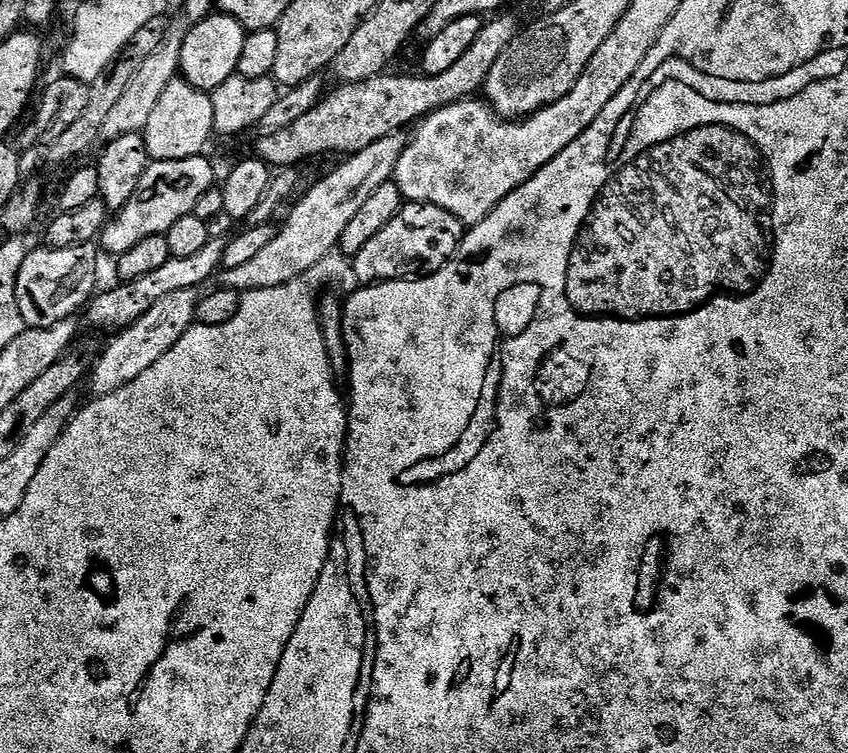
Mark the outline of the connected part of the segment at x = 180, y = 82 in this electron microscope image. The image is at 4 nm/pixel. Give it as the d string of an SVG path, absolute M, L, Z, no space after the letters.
M177 78L166 86L150 122L142 133L146 150L152 160L181 160L201 155L205 151L208 139L214 136L214 106L209 93L196 88L183 78Z

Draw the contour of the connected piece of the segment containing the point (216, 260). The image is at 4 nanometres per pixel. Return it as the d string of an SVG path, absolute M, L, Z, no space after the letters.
M211 239L208 244L190 258L172 257L158 270L150 270L150 274L142 274L142 278L125 280L117 283L117 288L108 288L97 291L86 305L88 312L88 324L92 328L101 328L107 334L115 333L117 330L129 328L154 302L162 302L166 294L174 294L174 290L199 289L200 284L210 279L216 271L221 271L223 250L225 241L223 239Z

